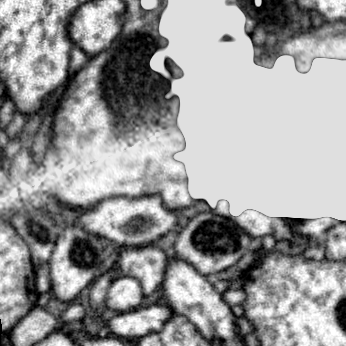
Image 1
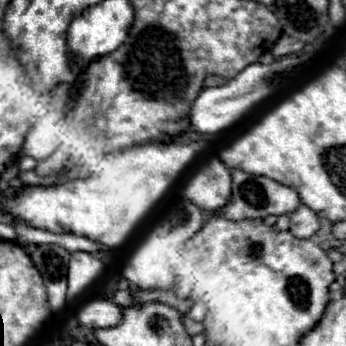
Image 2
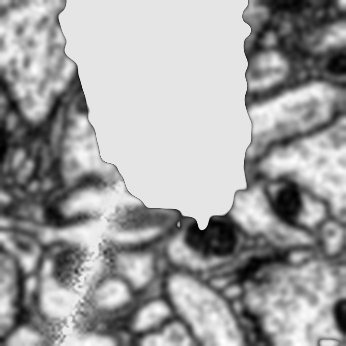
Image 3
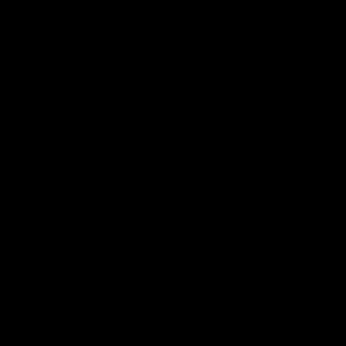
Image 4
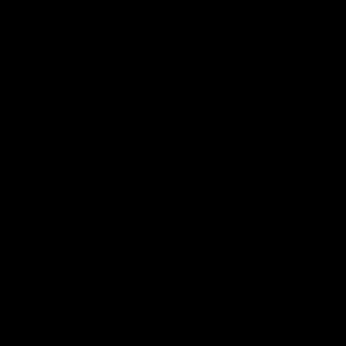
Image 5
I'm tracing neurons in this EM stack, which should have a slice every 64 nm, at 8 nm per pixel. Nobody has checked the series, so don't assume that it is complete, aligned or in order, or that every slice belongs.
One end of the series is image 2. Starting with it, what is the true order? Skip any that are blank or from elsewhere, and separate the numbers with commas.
2, 1, 3

